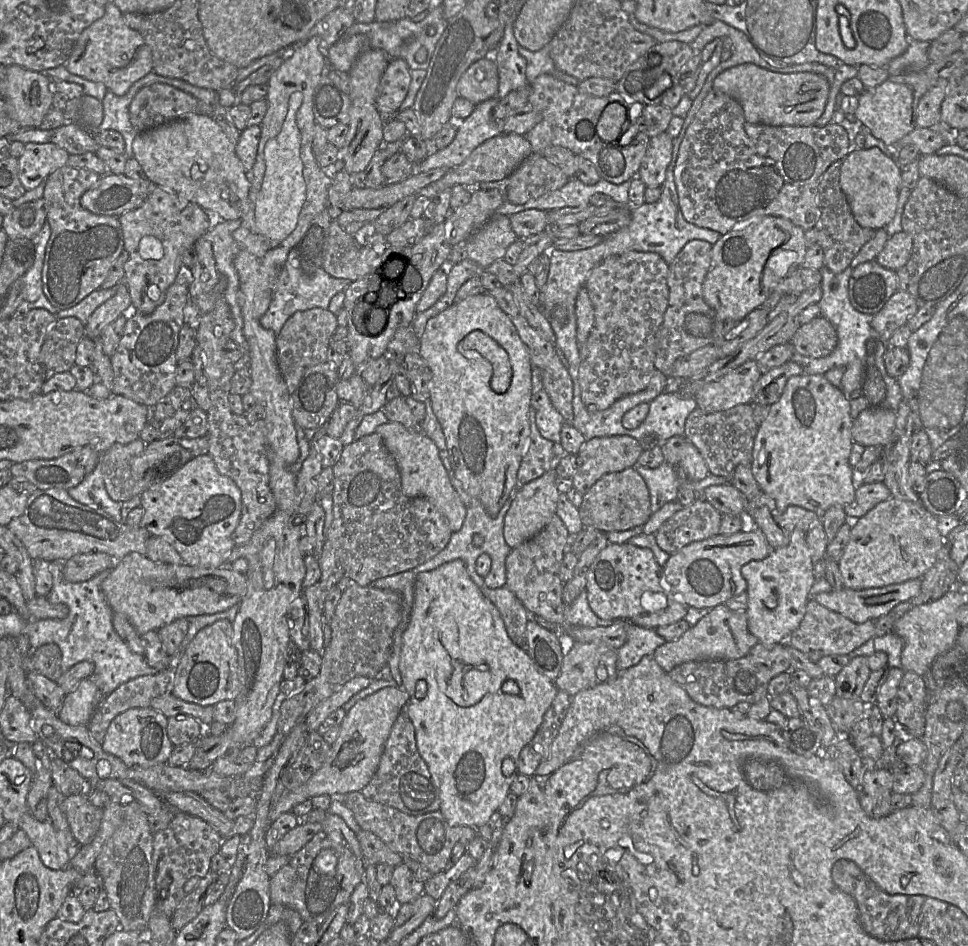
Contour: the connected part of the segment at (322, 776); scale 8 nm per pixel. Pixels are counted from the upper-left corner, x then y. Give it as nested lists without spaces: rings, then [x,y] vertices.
[[[393,687],[383,688],[358,701],[342,720],[337,739],[321,768],[305,784],[281,796],[270,813],[270,823],[313,797],[360,792],[375,774],[391,729],[408,701],[409,694],[404,689]]]

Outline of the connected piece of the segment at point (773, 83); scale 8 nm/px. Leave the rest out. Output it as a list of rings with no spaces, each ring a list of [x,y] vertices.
[[[744,63],[720,73],[714,79],[712,89],[737,100],[743,108],[745,120],[751,124],[812,126],[824,111],[830,83],[816,73],[776,73],[755,64]]]

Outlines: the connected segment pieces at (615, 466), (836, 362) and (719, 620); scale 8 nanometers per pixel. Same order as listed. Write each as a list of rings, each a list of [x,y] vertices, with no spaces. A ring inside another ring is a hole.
[[[628,435],[585,441],[577,454],[579,468],[571,478],[573,487],[584,495],[605,474],[633,467],[643,451],[642,444]]]
[[[825,266],[819,270],[822,275],[820,283],[822,297],[817,304],[820,307],[820,315],[828,319],[836,328],[838,344],[831,354],[823,358],[806,357],[795,351],[791,360],[799,364],[805,374],[824,375],[836,367],[846,368],[855,359],[859,359],[865,364],[866,342],[869,339],[880,339],[879,334],[871,326],[873,315],[859,312],[850,302],[848,291],[852,270],[853,268],[848,267],[839,274],[834,274]]]
[[[724,604],[712,608],[680,638],[658,647],[653,657],[658,665],[669,673],[676,666],[700,660],[734,660],[748,654],[758,643],[758,639],[748,629],[746,611],[734,611]]]

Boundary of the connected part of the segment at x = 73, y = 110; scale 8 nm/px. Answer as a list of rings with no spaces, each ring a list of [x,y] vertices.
[[[89,95],[68,100],[64,113],[66,122],[76,123],[90,133],[97,132],[103,120],[102,102]]]

